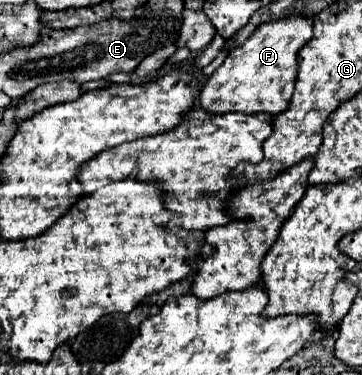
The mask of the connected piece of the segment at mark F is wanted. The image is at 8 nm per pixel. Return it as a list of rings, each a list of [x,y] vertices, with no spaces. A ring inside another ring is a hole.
[[[286,18],[286,22],[270,22],[258,26],[258,30],[242,44],[238,50],[232,50],[220,68],[206,80],[204,88],[198,94],[202,110],[208,114],[276,114],[288,108],[288,102],[294,92],[294,78],[298,72],[298,50],[312,38],[312,18]]]

